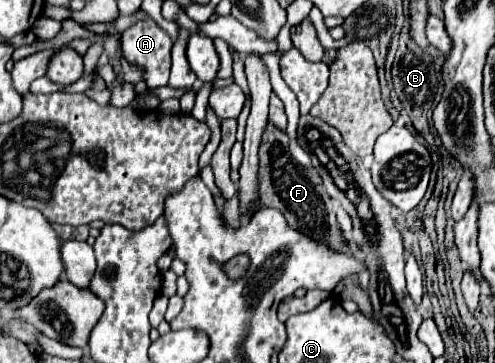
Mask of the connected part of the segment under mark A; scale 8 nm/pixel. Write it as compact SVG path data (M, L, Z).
M150 17L140 19L125 31L124 57L142 69L148 89L168 84L172 41Z

